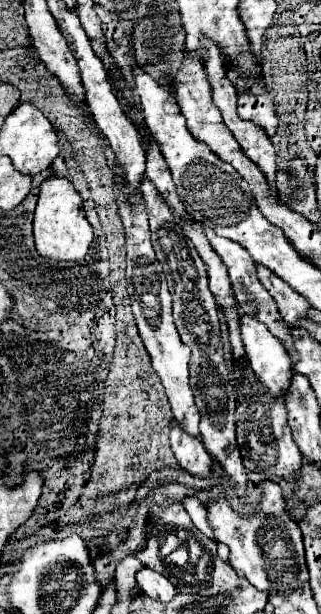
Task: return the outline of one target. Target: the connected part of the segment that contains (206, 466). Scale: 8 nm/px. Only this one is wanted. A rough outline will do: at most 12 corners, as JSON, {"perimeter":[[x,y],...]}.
{"perimeter":[[176,421],[170,445],[178,465],[194,477],[208,477],[212,459],[198,437]]}

